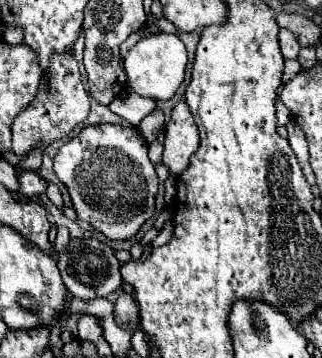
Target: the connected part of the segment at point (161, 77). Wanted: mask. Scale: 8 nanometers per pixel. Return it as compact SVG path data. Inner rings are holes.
M150 33L142 37L126 55L124 69L128 75L128 85L142 97L150 97L154 101L168 101L180 83L184 81L186 71L186 47L184 43L172 33Z

